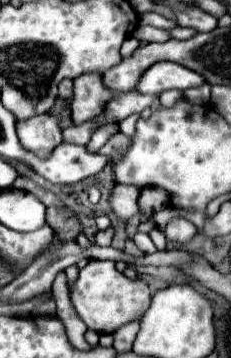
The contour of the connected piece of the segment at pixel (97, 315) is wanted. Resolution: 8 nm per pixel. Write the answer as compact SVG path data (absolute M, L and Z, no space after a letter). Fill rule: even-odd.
M95 259L79 269L79 275L69 289L69 297L80 318L86 320L86 324L96 324L96 329L100 330L117 330L129 321L140 320L151 303L149 287L141 277L127 279L115 269L113 261Z

